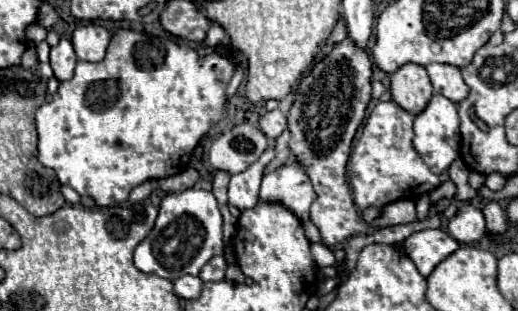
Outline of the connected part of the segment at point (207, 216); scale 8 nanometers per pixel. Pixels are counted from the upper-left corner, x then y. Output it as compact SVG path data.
M186 189L182 193L168 193L162 199L154 229L134 251L134 265L142 273L176 281L184 275L198 275L204 263L222 253L222 215L212 191Z

